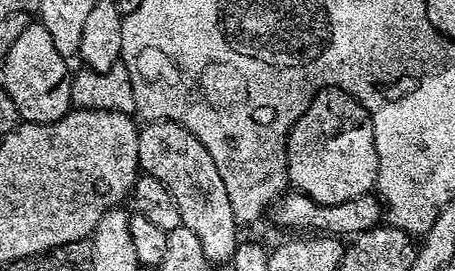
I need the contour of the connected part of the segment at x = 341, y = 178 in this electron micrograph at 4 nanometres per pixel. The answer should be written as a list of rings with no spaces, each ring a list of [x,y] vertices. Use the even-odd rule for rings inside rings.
[[[321,89],[310,98],[304,112],[289,126],[285,155],[289,184],[316,204],[339,205],[369,194],[378,179],[370,117],[364,106],[342,89]],[[333,157],[339,157],[342,165],[330,165]]]

